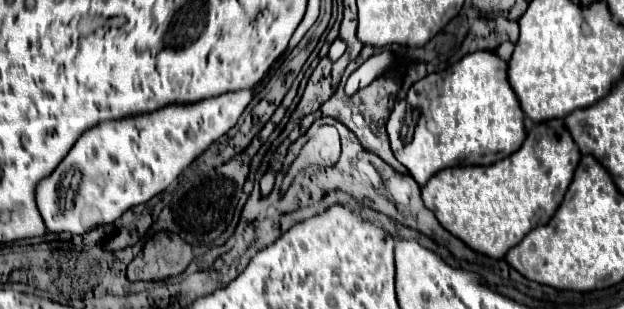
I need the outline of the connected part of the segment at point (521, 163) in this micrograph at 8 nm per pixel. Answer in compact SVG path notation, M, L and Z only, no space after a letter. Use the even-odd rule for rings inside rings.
M548 120L536 124L530 134L526 136L522 148L512 156L492 164L492 166L458 166L446 168L434 174L428 184L422 188L424 204L434 212L438 222L472 250L486 254L490 258L504 258L510 248L514 248L522 238L534 230L536 226L544 226L554 216L556 208L560 206L572 174L580 162L580 152L566 130L562 120Z

